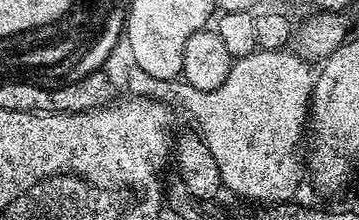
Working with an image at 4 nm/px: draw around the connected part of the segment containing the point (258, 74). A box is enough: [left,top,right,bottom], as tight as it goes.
[125,50,314,204]

